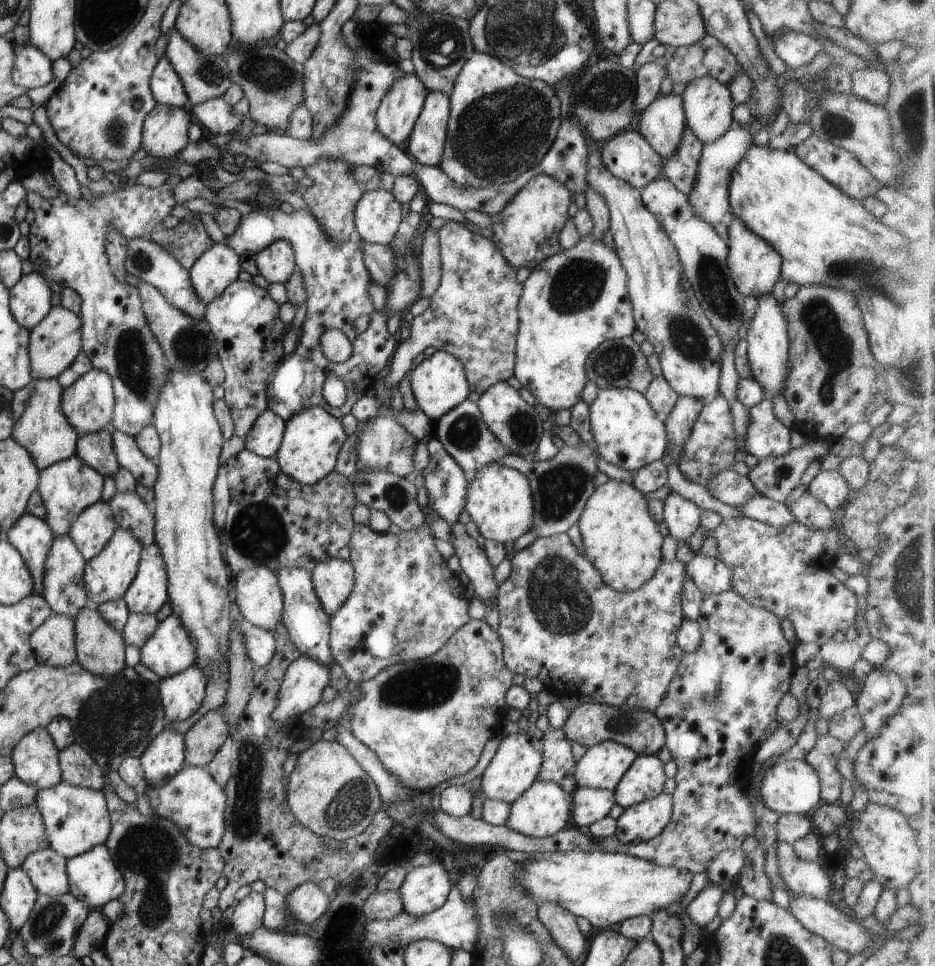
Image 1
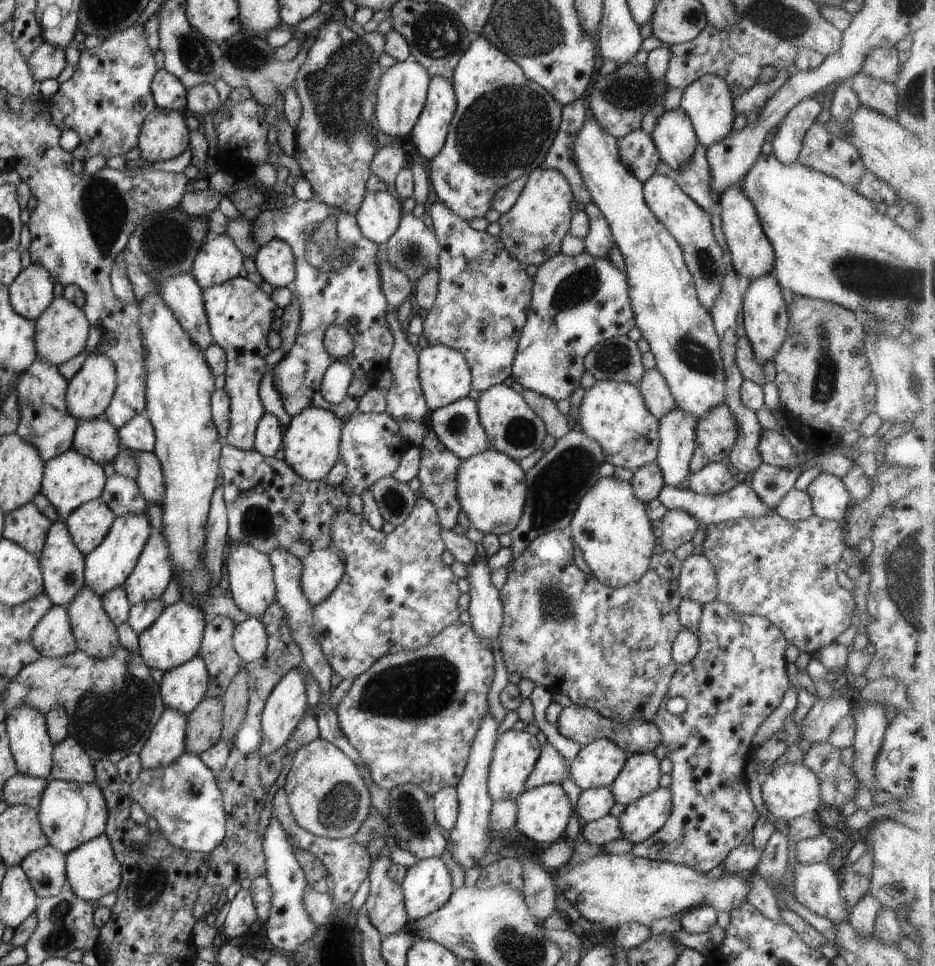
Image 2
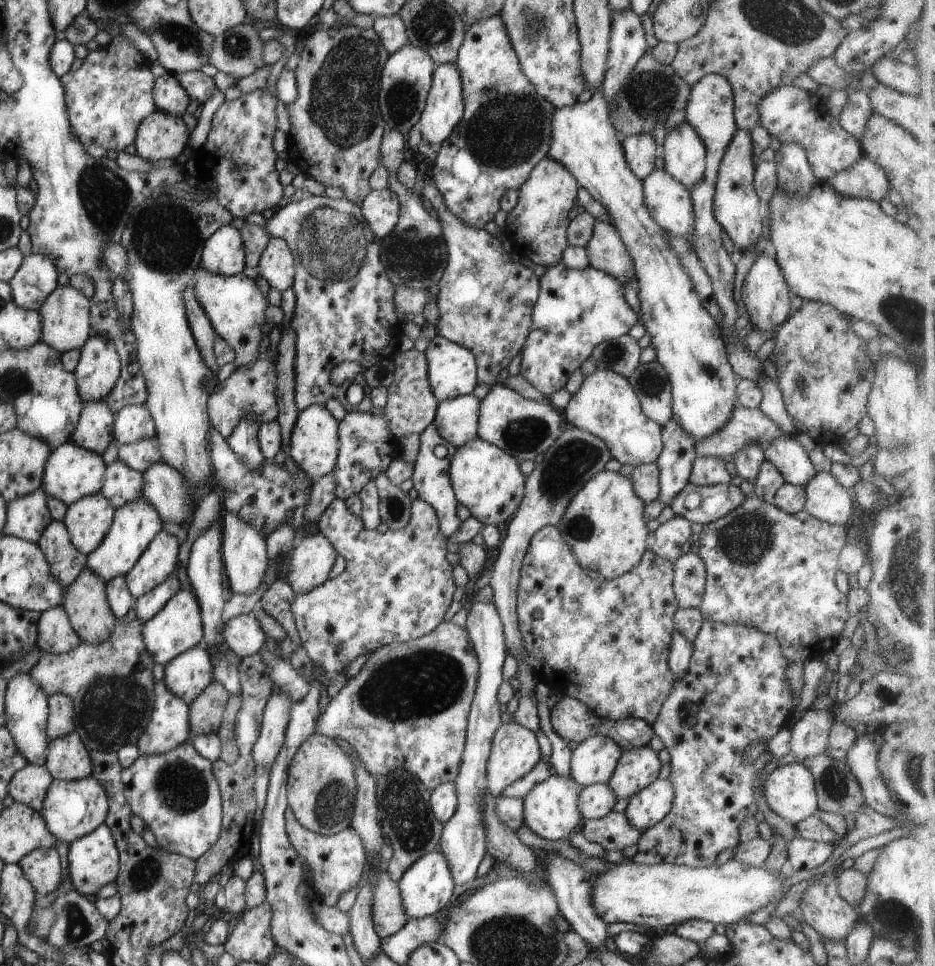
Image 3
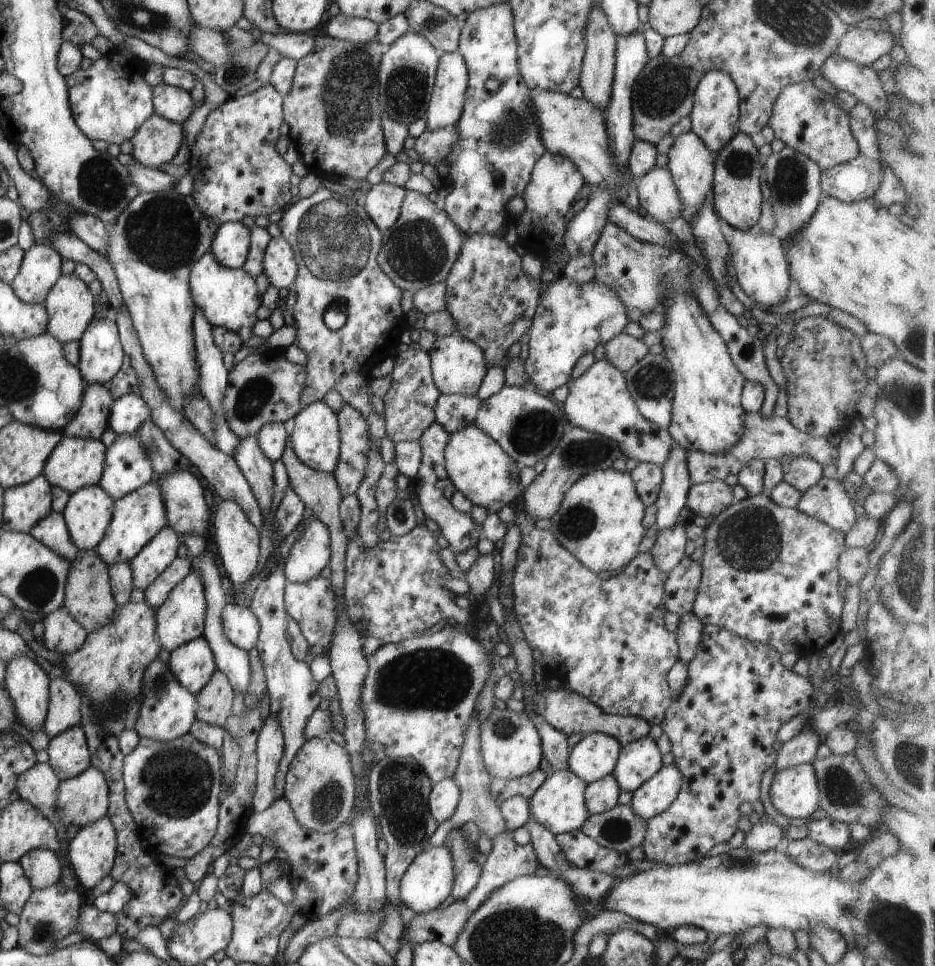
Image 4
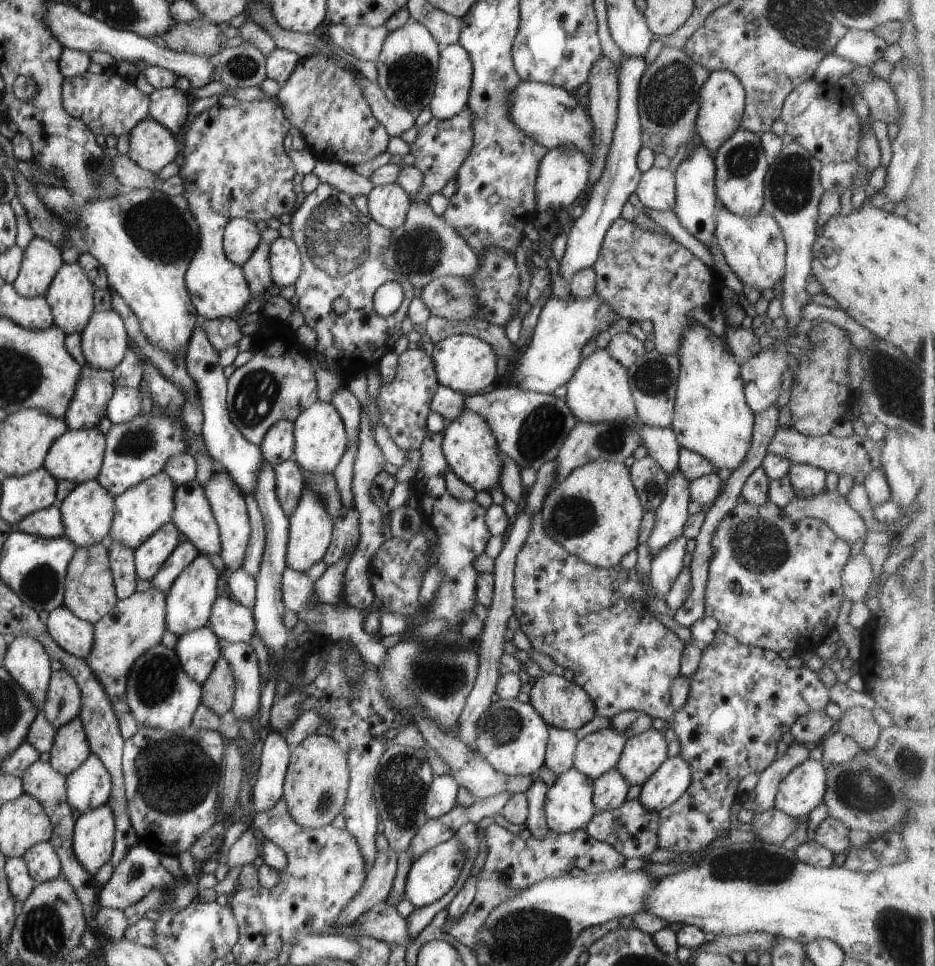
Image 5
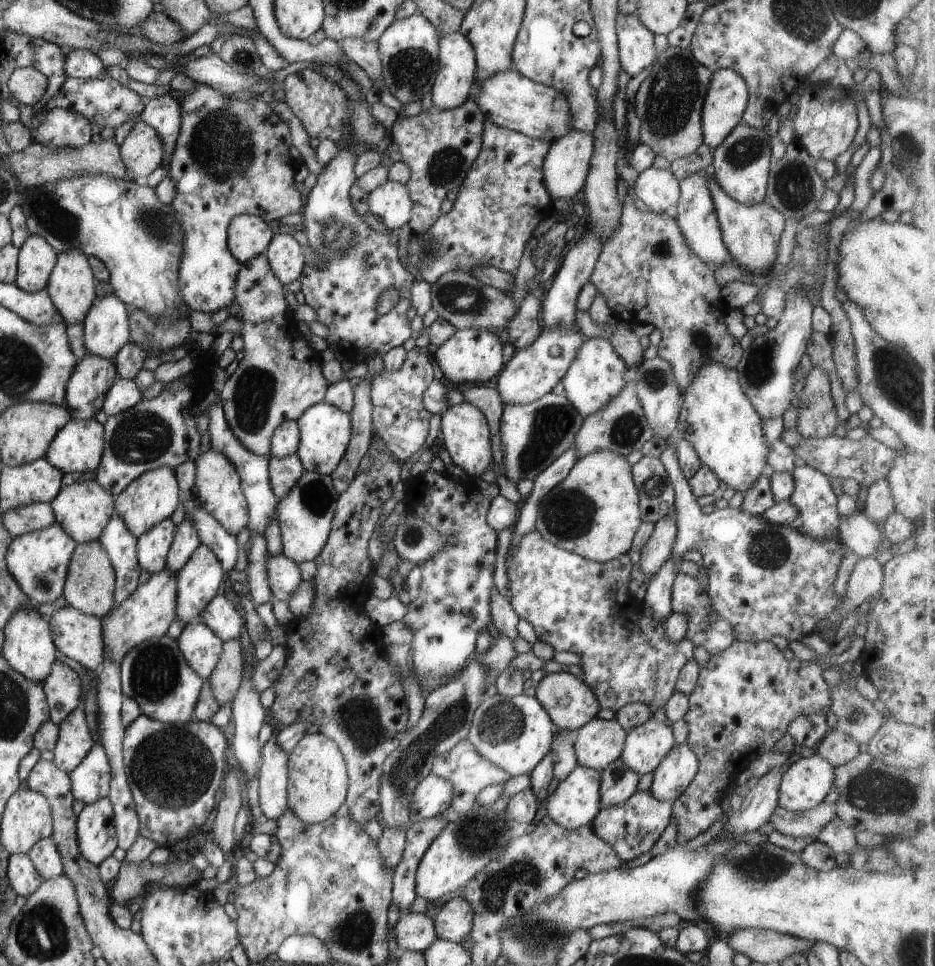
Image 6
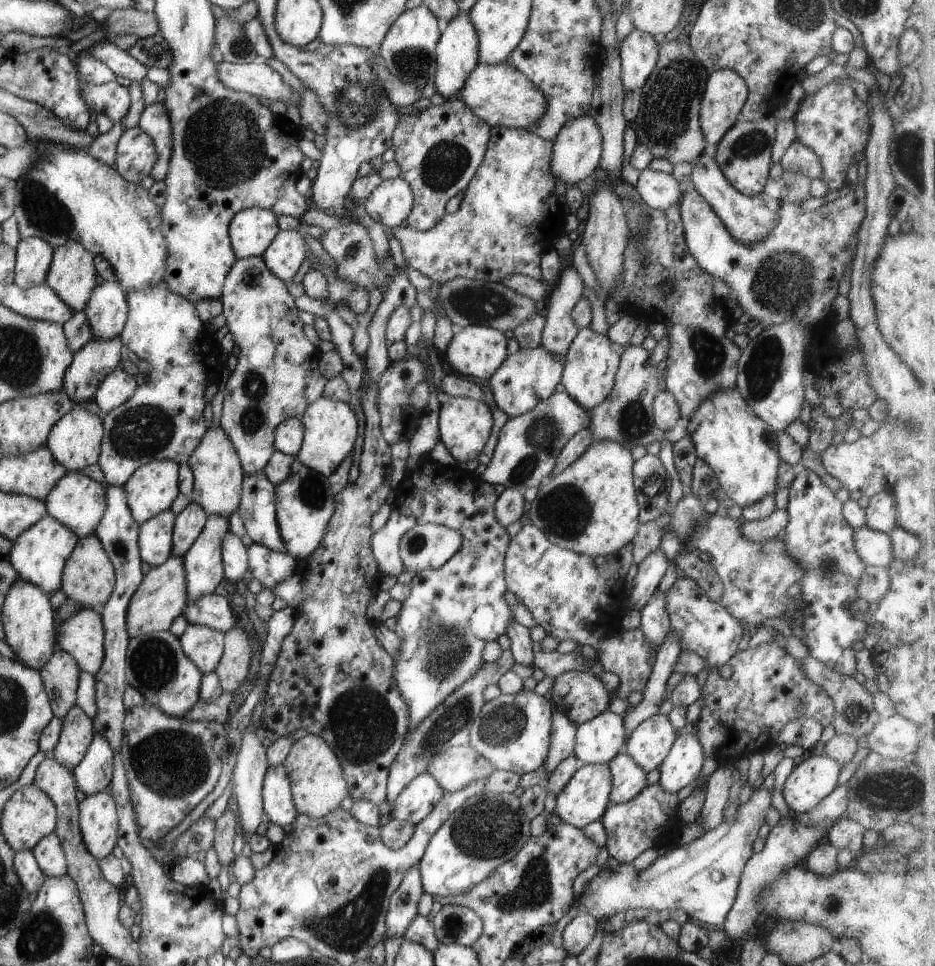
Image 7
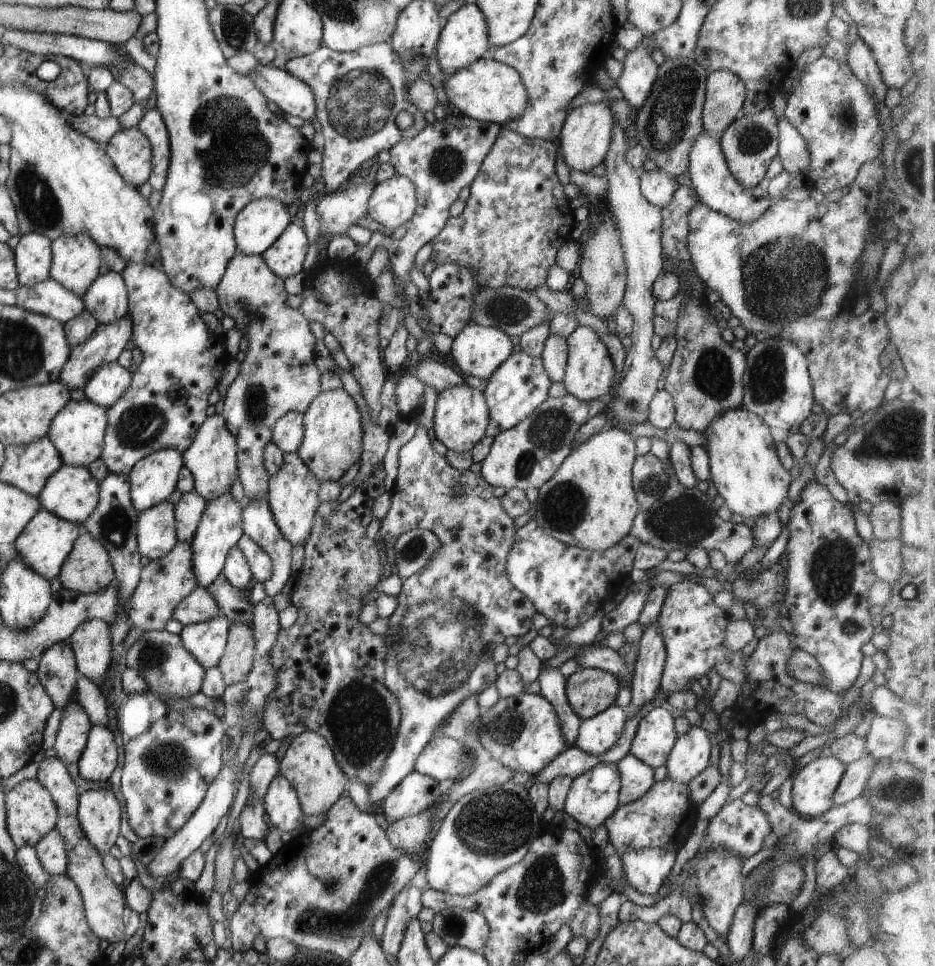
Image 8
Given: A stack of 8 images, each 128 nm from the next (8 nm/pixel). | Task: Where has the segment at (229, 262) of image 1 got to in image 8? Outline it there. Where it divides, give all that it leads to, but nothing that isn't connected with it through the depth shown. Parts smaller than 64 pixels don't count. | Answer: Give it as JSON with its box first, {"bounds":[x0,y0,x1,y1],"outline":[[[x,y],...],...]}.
{"bounds":[234,199,290,255],"outline":[[[257,199],[246,204],[234,218],[236,250],[260,255],[277,240],[290,223],[287,207],[275,199]]]}

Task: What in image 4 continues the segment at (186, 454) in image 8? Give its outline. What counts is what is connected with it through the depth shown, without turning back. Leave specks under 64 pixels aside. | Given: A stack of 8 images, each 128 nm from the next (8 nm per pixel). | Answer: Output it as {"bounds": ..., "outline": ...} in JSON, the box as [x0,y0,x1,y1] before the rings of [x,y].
{"bounds":[211,499,258,587],"outline":[[[217,499],[211,509],[211,524],[214,528],[213,540],[215,548],[217,548],[217,556],[219,556],[219,562],[221,562],[227,578],[234,587],[247,583],[258,566],[258,530],[251,524],[239,505]]]}

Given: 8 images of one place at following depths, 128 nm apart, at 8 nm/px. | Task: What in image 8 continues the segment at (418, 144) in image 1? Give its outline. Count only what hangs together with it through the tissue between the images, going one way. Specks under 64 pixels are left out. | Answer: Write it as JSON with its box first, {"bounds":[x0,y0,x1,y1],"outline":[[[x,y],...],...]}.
{"bounds":[434,3,488,79],"outline":[[[472,3],[461,6],[457,11],[449,15],[438,34],[438,41],[434,48],[443,78],[447,79],[449,75],[457,72],[460,68],[465,68],[474,60],[485,56],[488,47],[487,25],[477,5]]]}

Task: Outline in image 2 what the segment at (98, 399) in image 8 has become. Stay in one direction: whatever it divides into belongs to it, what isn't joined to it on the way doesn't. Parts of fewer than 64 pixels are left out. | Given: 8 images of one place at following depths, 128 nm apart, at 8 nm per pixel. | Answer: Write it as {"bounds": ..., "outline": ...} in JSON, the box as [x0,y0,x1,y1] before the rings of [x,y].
{"bounds":[118,414,154,453],"outline":[[[142,414],[132,416],[121,428],[118,428],[118,444],[123,449],[151,453],[154,442],[153,427]]]}

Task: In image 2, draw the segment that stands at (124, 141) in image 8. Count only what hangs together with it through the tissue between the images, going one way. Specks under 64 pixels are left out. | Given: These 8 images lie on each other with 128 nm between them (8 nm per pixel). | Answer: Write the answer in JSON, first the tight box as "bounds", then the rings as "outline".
{"bounds":[136,106,188,163],"outline":[[[156,106],[140,126],[136,144],[140,158],[148,163],[175,158],[188,147],[188,131],[183,112]]]}

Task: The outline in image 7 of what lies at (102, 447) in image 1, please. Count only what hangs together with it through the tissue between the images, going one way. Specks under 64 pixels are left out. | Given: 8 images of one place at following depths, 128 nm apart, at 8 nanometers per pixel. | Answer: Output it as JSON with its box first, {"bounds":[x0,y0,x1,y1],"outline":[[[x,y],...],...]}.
{"bounds":[62,337,124,403],"outline":[[[91,337],[73,353],[62,378],[64,394],[73,403],[91,401],[99,383],[120,363],[124,351],[119,337],[108,341]]]}

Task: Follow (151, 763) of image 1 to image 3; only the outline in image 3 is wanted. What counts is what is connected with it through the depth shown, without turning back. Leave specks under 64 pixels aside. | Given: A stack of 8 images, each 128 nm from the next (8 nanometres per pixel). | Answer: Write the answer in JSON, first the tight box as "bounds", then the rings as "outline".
{"bounds":[136,682,189,755],"outline":[[[154,682],[153,711],[141,732],[136,747],[140,754],[161,755],[189,741],[188,708],[163,684]]]}

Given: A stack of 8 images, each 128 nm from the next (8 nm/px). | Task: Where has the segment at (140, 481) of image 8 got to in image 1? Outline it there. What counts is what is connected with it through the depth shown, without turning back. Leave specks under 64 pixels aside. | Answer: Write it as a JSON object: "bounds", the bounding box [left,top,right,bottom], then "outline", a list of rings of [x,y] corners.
{"bounds":[82,526,141,607],"outline":[[[118,526],[105,543],[102,551],[97,556],[85,561],[82,579],[89,605],[94,607],[113,599],[122,598],[123,593],[131,584],[132,578],[135,578],[137,574],[141,549],[140,542],[133,534]]]}

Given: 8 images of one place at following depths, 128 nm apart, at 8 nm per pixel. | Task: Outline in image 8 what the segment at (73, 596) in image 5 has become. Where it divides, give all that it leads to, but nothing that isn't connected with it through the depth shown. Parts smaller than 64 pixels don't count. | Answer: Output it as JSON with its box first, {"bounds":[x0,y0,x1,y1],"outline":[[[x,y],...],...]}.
{"bounds":[57,531,113,595],"outline":[[[82,531],[57,573],[61,586],[88,595],[113,583],[112,564],[102,544]]]}

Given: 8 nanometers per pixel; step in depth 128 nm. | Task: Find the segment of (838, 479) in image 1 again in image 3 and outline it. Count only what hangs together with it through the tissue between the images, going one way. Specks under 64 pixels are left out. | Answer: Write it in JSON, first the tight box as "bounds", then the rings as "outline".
{"bounds":[803,470,854,525],"outline":[[[818,470],[804,486],[806,499],[803,511],[813,518],[834,525],[848,525],[854,518],[852,494],[841,486],[833,471]]]}

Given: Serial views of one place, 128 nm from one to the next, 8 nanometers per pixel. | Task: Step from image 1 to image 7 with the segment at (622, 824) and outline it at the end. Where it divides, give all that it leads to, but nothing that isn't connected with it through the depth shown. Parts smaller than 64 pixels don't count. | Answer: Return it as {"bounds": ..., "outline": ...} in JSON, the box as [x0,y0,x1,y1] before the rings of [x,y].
{"bounds":[657,729,703,793],"outline":[[[689,729],[678,732],[667,756],[657,768],[657,783],[665,792],[676,793],[687,784],[694,784],[703,760],[698,738]]]}

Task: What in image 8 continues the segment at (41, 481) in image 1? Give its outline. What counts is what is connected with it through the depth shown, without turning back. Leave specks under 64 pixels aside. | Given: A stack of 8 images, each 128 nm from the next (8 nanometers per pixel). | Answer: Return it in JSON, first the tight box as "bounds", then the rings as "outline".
{"bounds":[47,398,106,467],"outline":[[[85,398],[79,402],[70,400],[51,421],[47,438],[55,446],[63,464],[72,467],[86,467],[100,456],[105,436],[106,410]]]}

